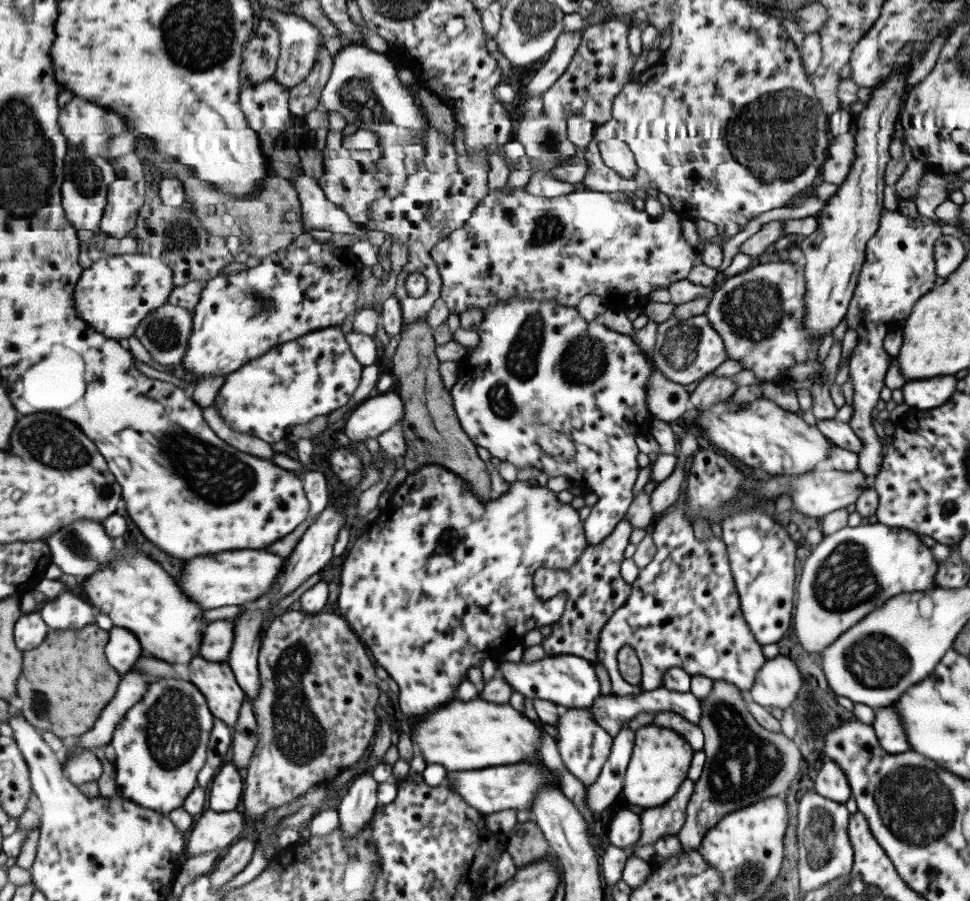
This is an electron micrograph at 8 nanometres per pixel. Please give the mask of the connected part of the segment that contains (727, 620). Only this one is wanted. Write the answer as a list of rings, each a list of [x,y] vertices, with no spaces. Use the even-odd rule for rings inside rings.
[[[670,506],[665,514],[663,514],[659,520],[653,521],[651,526],[648,528],[648,541],[655,546],[655,554],[651,559],[651,562],[647,563],[642,569],[639,569],[636,579],[630,584],[630,593],[627,600],[623,603],[621,608],[615,610],[613,614],[605,621],[600,633],[598,634],[598,639],[596,642],[596,661],[595,663],[601,664],[603,668],[607,671],[610,680],[610,694],[615,696],[637,696],[640,692],[647,692],[648,690],[655,690],[662,686],[662,678],[664,672],[667,669],[679,668],[683,669],[689,676],[693,675],[703,675],[710,678],[712,681],[722,680],[725,682],[730,682],[735,685],[739,690],[747,693],[747,691],[753,686],[757,671],[766,662],[763,658],[763,653],[761,650],[762,645],[760,645],[752,632],[749,630],[745,619],[742,617],[742,612],[740,609],[739,597],[734,587],[734,582],[731,576],[730,566],[728,563],[728,556],[726,553],[726,546],[723,544],[721,539],[717,539],[711,535],[707,541],[697,541],[693,537],[693,531],[691,523],[688,520],[687,513],[685,513],[685,508],[683,506]],[[621,647],[631,647],[635,654],[638,662],[640,663],[640,681],[636,684],[629,684],[625,682],[618,671],[618,660],[617,654]]]

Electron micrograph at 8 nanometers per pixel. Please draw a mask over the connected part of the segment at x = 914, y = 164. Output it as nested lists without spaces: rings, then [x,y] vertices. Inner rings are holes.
[[[900,112],[895,120],[895,124],[893,124],[893,136],[899,138],[902,146],[903,160],[906,162],[904,171],[895,184],[893,184],[893,190],[895,191],[898,200],[902,198],[911,198],[914,200],[918,190],[917,183],[919,183],[921,176],[923,176],[926,170],[924,164],[921,164],[920,162],[917,162],[915,158],[912,158],[911,152],[909,152],[909,148],[907,148],[907,144],[905,144],[900,123]]]

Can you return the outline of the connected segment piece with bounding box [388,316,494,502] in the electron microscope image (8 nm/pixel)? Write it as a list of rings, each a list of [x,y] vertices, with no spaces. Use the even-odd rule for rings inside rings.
[[[420,316],[408,326],[401,328],[392,361],[388,365],[390,374],[399,382],[398,396],[403,401],[405,409],[400,420],[405,442],[405,453],[400,464],[404,465],[408,476],[419,467],[438,464],[462,478],[479,500],[483,502],[493,500],[494,494],[489,485],[487,466],[478,458],[476,446],[460,428],[452,408],[452,399],[441,381],[435,346],[426,318]]]

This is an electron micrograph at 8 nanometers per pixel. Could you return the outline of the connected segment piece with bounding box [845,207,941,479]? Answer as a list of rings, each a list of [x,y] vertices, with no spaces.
[[[882,207],[877,230],[864,248],[864,261],[845,316],[847,329],[857,334],[848,371],[848,380],[853,386],[853,413],[846,424],[863,443],[858,454],[858,469],[869,479],[878,473],[882,462],[881,442],[873,431],[871,418],[871,411],[880,400],[880,390],[887,382],[891,362],[891,356],[883,350],[882,339],[896,323],[908,317],[914,302],[939,281],[933,268],[932,247],[940,235],[939,225],[927,216],[911,219],[900,215],[897,209],[886,211]]]

